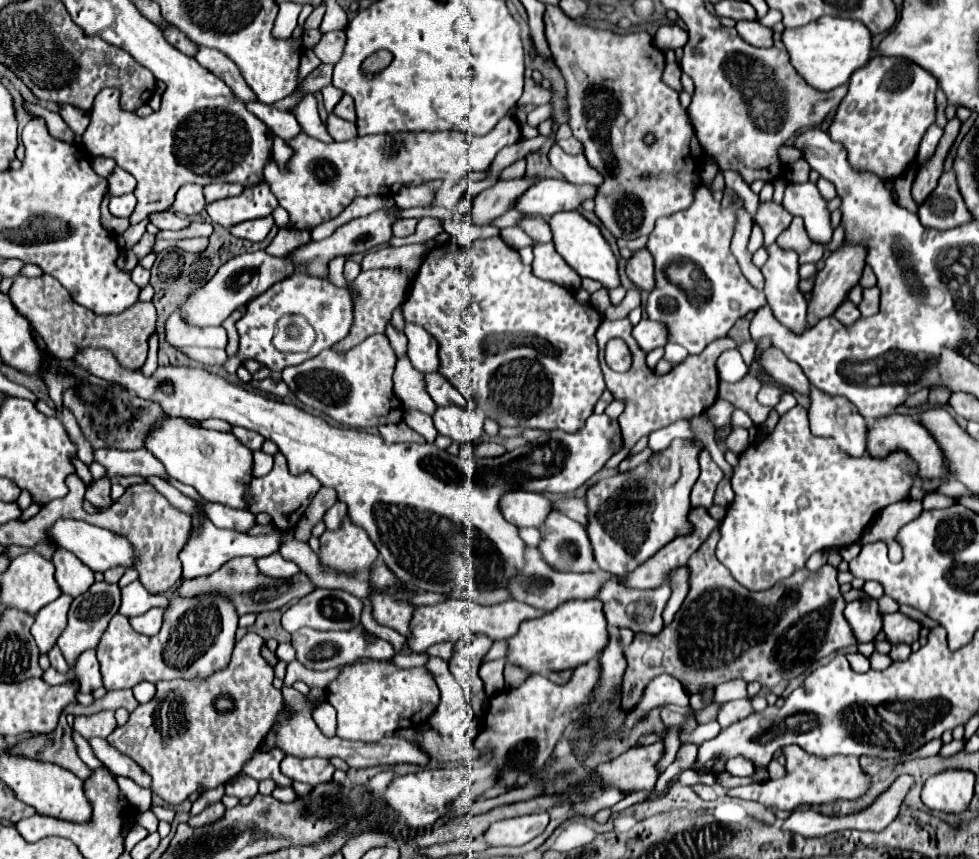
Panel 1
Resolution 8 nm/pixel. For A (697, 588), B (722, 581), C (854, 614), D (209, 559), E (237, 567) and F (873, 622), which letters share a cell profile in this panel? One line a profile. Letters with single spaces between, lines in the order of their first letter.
A B
C F
D
E

